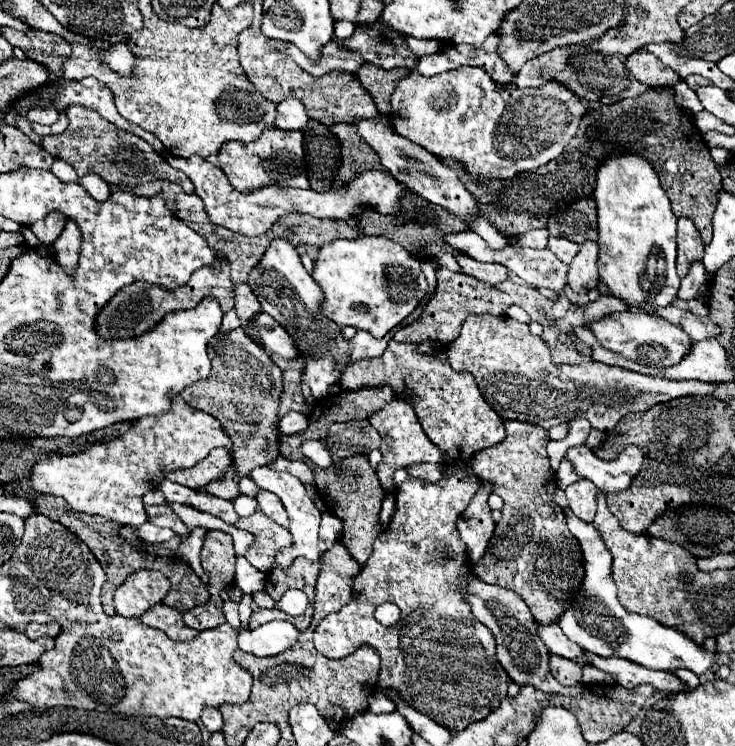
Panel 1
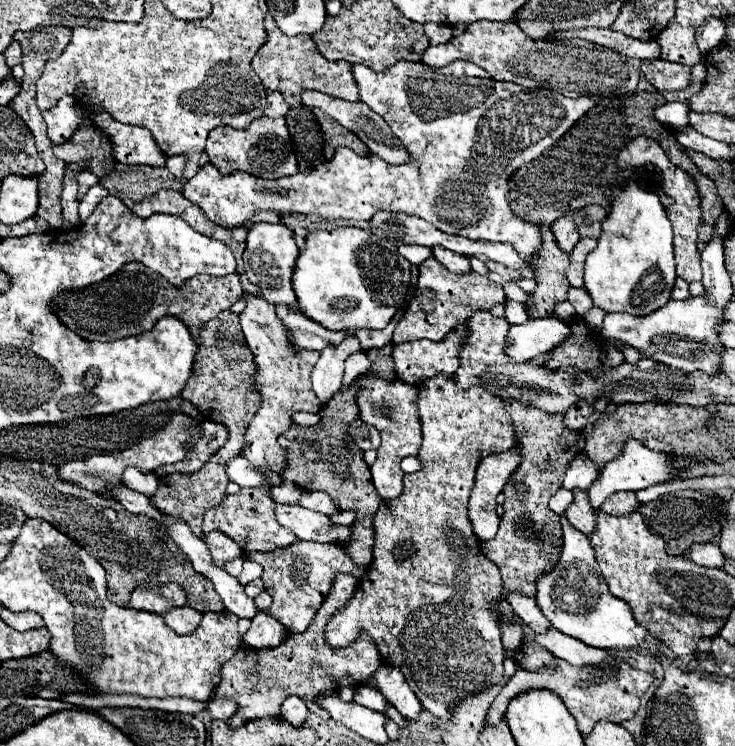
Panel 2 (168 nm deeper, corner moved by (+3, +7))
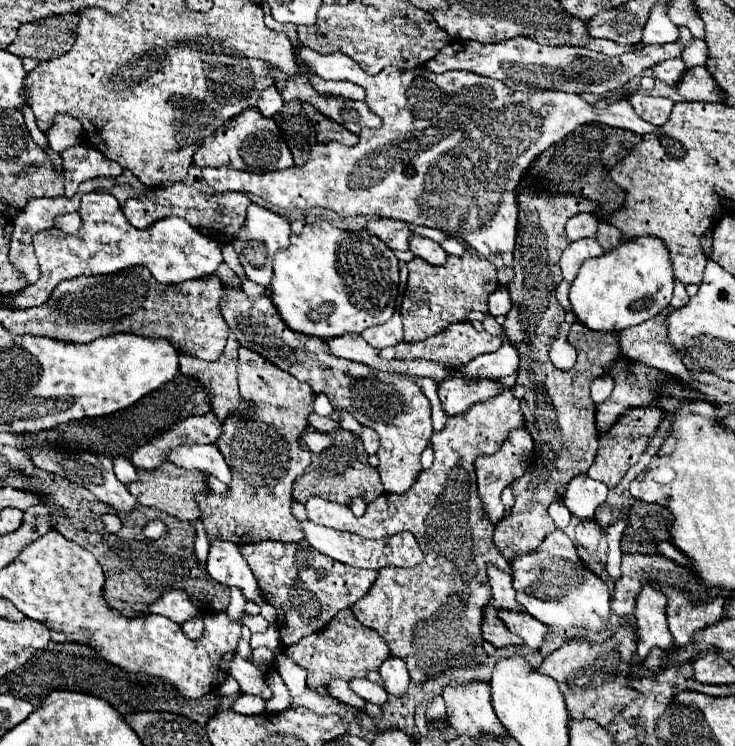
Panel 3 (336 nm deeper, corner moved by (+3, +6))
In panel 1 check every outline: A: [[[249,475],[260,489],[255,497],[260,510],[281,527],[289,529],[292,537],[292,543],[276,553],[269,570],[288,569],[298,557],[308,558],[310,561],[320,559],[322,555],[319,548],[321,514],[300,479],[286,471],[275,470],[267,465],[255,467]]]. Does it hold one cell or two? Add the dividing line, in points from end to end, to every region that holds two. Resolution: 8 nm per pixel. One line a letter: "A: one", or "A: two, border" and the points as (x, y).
A: two, border (260, 490), (272, 492), (281, 502), (282, 507), (287, 512), (289, 528)

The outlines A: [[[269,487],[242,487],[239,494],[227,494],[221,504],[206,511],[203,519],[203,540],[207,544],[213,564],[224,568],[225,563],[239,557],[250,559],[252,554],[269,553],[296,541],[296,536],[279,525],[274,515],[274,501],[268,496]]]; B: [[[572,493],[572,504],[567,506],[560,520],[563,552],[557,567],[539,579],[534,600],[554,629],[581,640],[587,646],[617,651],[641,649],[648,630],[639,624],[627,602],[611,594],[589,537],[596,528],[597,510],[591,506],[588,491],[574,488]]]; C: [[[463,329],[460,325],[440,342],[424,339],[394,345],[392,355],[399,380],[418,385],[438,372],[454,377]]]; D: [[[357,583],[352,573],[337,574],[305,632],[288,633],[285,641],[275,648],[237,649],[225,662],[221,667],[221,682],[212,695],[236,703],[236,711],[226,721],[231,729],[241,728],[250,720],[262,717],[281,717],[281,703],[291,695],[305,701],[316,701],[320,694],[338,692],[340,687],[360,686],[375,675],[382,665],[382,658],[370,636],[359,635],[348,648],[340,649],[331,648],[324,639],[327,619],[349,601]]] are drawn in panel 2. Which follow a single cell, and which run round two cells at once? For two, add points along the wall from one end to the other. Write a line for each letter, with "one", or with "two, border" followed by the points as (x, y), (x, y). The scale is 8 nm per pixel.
A: two, border (204, 535), (213, 529), (226, 533), (241, 550), (242, 556)
B: two, border (564, 515), (576, 527), (588, 536)
C: one
D: one

